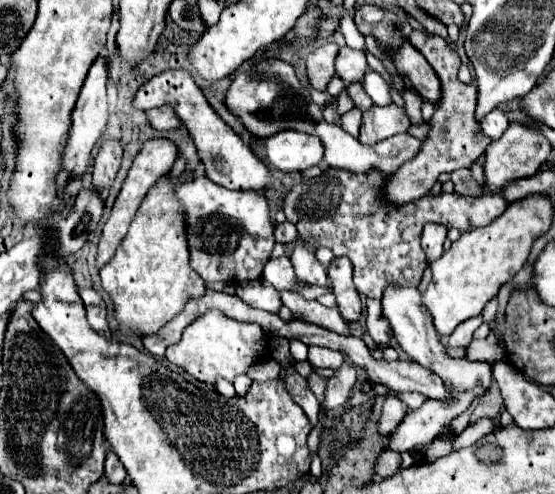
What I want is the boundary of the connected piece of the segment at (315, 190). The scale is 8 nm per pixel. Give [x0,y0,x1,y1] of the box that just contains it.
[282,168,506,300]

